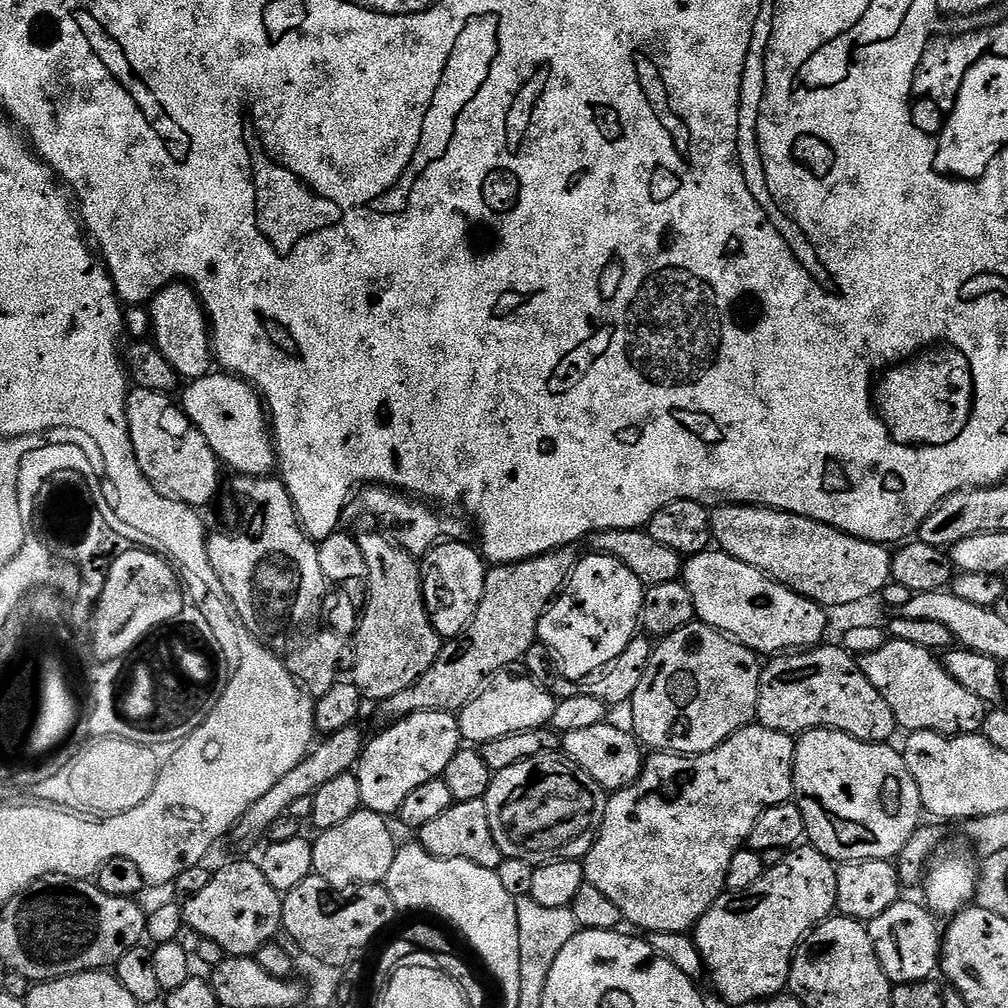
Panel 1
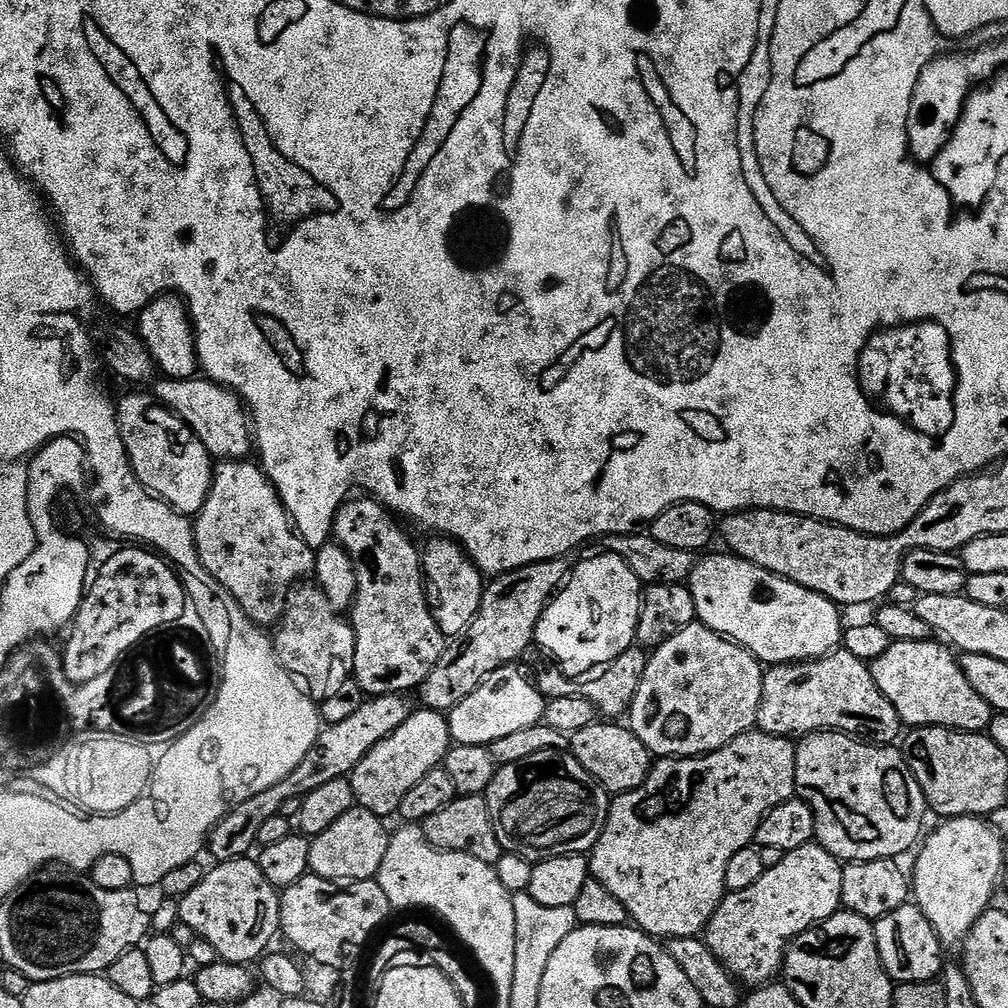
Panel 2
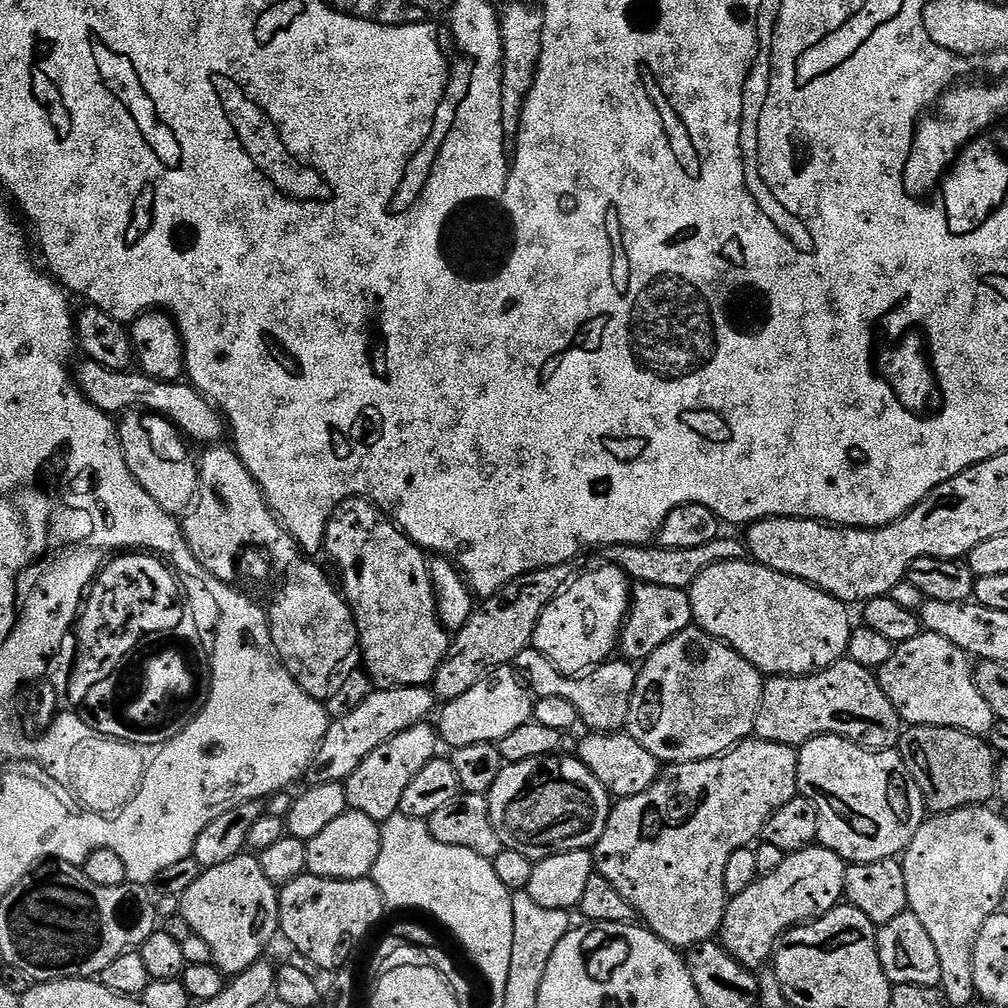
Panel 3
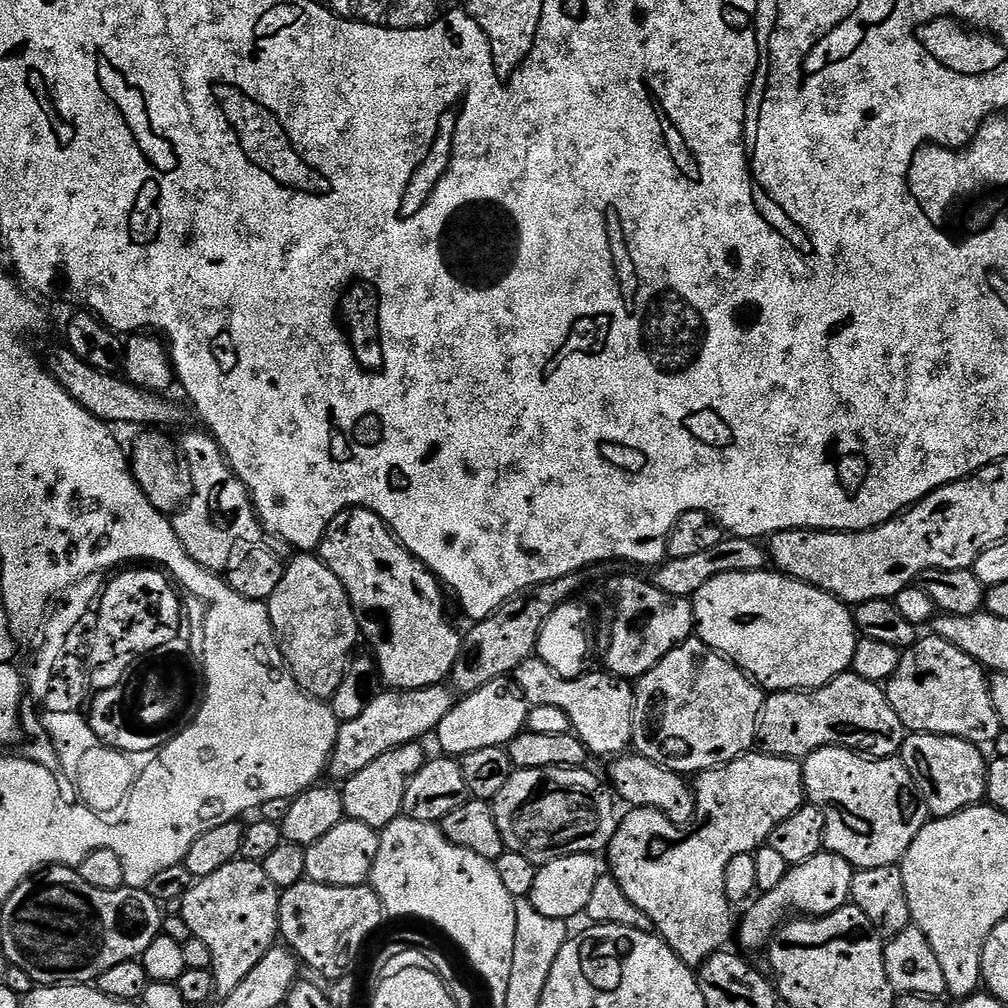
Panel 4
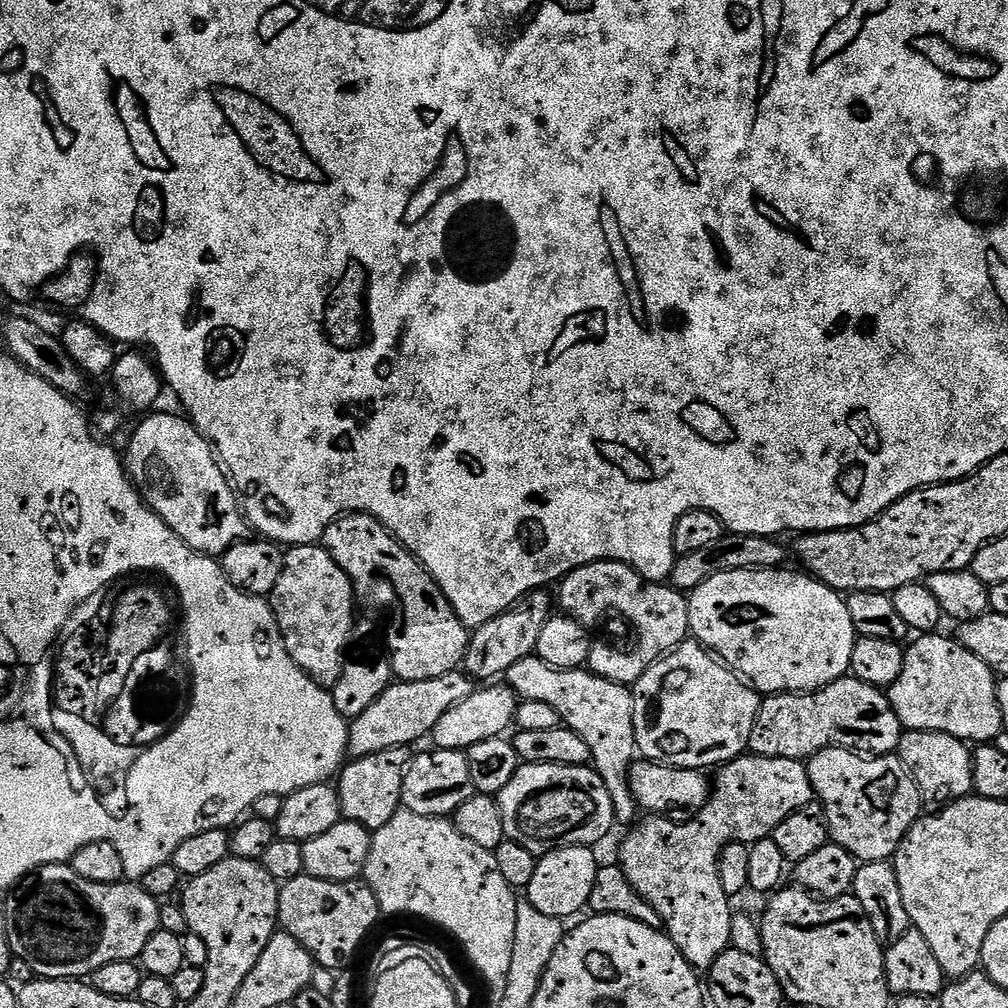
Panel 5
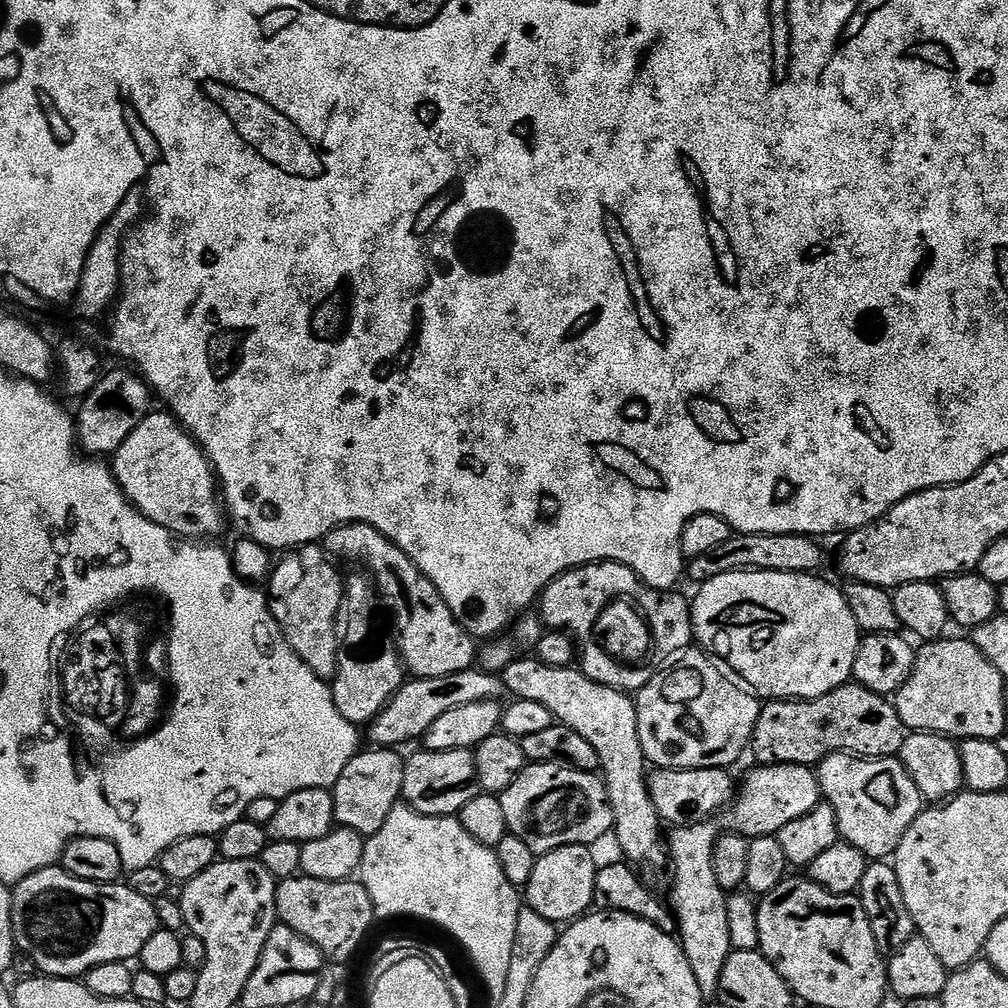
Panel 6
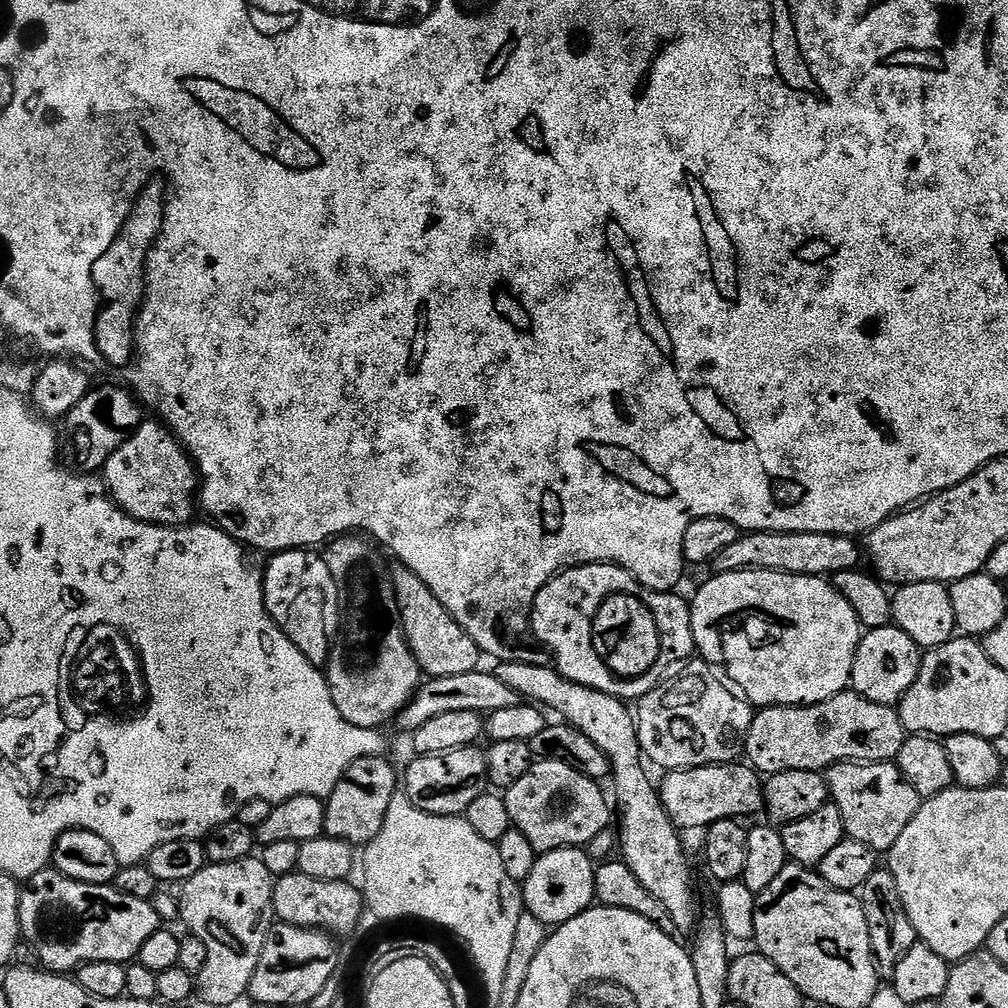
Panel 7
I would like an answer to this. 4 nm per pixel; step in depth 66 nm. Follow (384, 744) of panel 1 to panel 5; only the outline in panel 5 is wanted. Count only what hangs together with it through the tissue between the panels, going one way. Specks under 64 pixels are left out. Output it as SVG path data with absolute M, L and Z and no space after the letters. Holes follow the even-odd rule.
M391 748L345 763L338 773L340 810L343 819L353 820L355 824L361 824L371 833L386 826L386 822L390 822L390 818L394 818L394 814L401 811L402 782L409 759L408 748Z

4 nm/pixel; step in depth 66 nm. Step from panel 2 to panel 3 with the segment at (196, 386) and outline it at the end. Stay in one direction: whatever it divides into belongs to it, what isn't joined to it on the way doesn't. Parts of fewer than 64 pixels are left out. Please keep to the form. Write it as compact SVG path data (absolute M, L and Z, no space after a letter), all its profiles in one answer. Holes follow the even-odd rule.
M84 358L74 368L74 383L80 389L84 399L91 402L98 410L109 414L125 414L133 410L147 410L162 419L169 420L179 428L189 441L197 440L200 446L216 446L226 436L226 421L219 408L206 399L198 389L188 382L155 380L145 376L139 370L119 372L106 370L98 362Z

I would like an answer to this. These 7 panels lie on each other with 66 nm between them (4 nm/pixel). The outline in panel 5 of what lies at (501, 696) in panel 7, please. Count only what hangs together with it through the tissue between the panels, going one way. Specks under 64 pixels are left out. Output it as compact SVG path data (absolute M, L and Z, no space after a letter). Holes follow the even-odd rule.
M457 670L450 674L442 674L442 678L430 678L426 682L393 682L386 691L374 702L370 702L367 710L362 710L348 725L348 756L352 758L366 758L370 754L378 754L382 750L391 748L408 748L420 739L431 737L438 726L438 718L446 714L446 710L453 708L458 702L466 702L474 691L474 681L467 672Z

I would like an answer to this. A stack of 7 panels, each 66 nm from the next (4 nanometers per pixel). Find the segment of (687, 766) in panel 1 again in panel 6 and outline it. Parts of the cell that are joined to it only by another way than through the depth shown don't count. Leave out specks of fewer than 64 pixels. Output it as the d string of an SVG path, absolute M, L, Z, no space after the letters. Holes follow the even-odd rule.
M774 764L771 766L753 767L753 772L745 778L744 784L739 785L738 795L733 799L730 807L723 813L727 831L737 832L739 836L755 838L760 836L775 836L787 826L794 822L794 818L802 818L802 814L810 814L816 804L821 803L820 777L809 765L806 764ZM715 823L690 824L671 829L672 837L667 837L666 847L670 853L670 873L672 872L672 900L670 907L676 916L678 939L686 958L698 978L705 1001L717 999L722 966L734 951L730 942L730 922L728 921L728 896L718 886L714 878L714 846L718 829Z

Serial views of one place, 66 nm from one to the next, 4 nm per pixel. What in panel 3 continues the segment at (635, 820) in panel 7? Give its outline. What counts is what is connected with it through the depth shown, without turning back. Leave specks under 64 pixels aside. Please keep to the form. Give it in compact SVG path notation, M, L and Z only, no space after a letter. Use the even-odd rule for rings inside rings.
M529 646L516 655L514 668L526 681L533 697L557 696L566 698L566 702L574 702L583 727L588 727L588 730L593 733L611 734L621 731L627 725L630 702L638 675L637 669L629 661L623 658L612 658L600 664L595 670L577 678L561 675L556 668L550 666L547 657L533 646Z

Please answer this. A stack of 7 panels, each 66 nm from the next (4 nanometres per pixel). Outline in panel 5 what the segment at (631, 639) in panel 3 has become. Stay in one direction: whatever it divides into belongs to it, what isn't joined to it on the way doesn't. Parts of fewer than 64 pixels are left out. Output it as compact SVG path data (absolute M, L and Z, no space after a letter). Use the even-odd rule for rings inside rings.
M599 560L581 568L575 568L569 576L559 581L558 608L563 615L572 617L583 626L596 624L607 612L623 618L631 635L636 635L636 645L623 652L612 644L593 643L589 650L587 671L610 682L636 684L646 670L663 656L673 652L690 636L690 610L688 596L673 588L671 583L642 578L628 564L617 560Z

